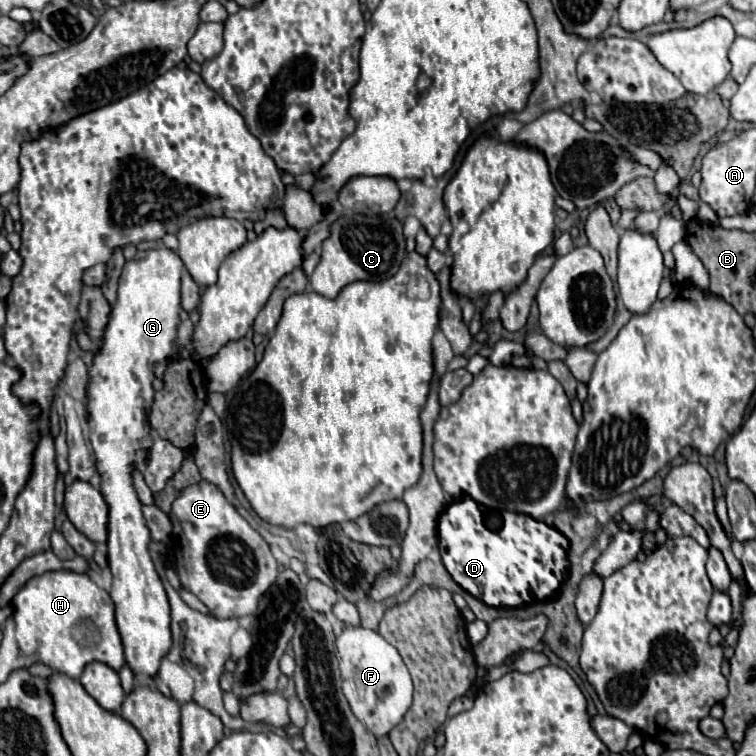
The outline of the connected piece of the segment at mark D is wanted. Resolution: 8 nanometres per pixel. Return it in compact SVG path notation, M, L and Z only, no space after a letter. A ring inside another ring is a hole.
M461 496L453 500L453 504L451 506L447 504L447 508L439 514L437 538L439 538L439 550L441 550L443 564L447 572L453 576L453 580L463 590L467 590L475 598L495 608L501 608L501 606L515 608L515 606L523 606L529 602L547 600L555 596L561 582L567 578L569 540L559 530L527 514L519 514L519 512L507 512L507 510L497 512L495 510L489 516L485 516L479 504L471 500L469 496Z

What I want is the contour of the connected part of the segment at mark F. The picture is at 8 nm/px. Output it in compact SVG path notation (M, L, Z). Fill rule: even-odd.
M345 626L335 642L335 656L339 660L343 694L353 710L353 714L369 730L383 728L375 734L385 736L385 730L397 726L413 700L413 684L395 646L391 646L379 632L367 628ZM381 720L381 722L373 722Z

